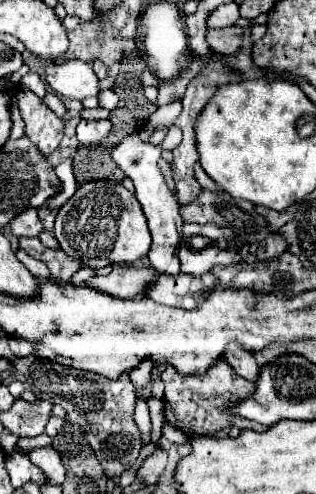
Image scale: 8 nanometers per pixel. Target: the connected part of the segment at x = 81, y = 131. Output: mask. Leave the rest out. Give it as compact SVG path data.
M81 120L77 126L77 138L81 144L97 144L111 132L109 120Z

